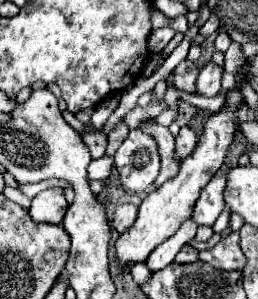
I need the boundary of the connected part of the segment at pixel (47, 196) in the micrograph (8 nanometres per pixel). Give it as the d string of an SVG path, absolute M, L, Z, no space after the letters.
M48 188L48 190L42 190L32 200L30 216L34 222L60 224L66 210L68 210L68 202L64 198L64 188Z

